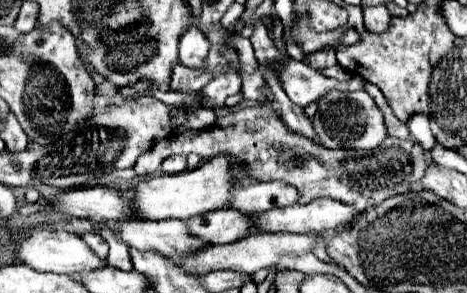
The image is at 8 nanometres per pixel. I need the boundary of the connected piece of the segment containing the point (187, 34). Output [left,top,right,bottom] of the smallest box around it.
[180,26,210,68]

